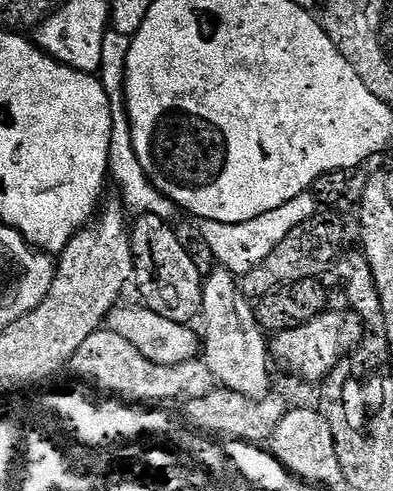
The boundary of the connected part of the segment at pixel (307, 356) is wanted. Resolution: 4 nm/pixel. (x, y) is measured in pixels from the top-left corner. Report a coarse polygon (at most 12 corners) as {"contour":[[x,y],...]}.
{"contour":[[334,309],[278,331],[274,360],[324,380],[363,339],[356,315]]}

